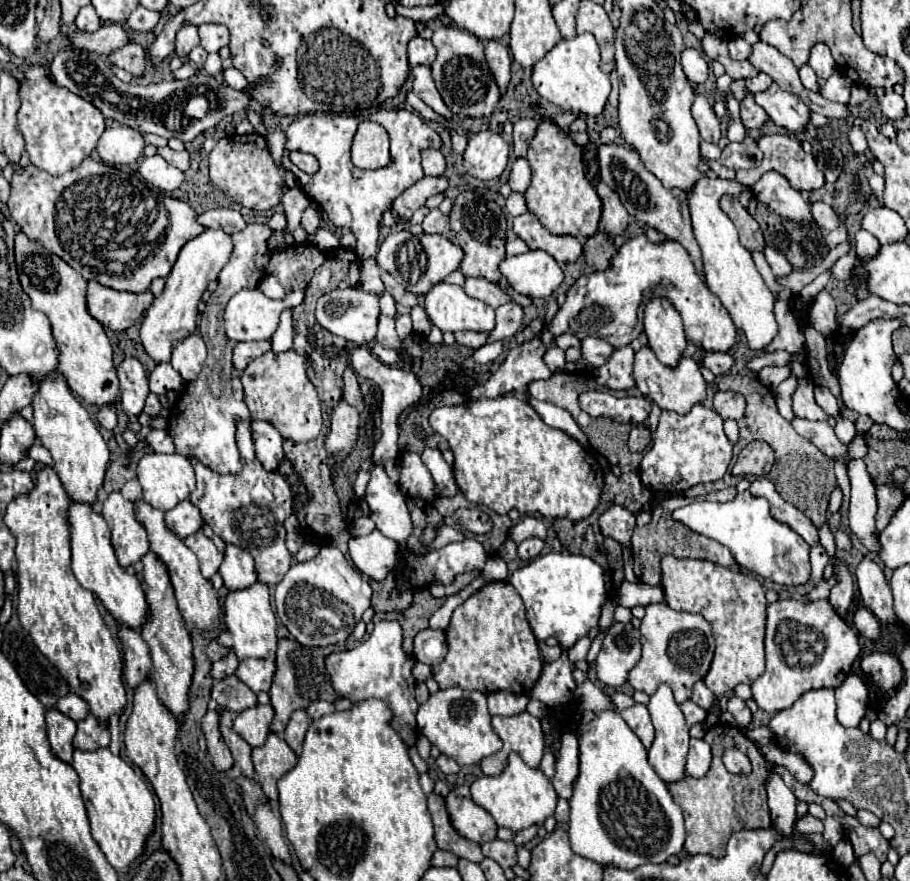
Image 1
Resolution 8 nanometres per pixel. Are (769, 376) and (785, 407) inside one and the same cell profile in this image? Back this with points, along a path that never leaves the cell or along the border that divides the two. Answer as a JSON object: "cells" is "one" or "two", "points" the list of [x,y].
{"cells":"two","points":[[773,390],[776,387],[778,387],[778,385],[780,385],[782,381],[788,379],[788,377],[790,377],[791,374]]}

